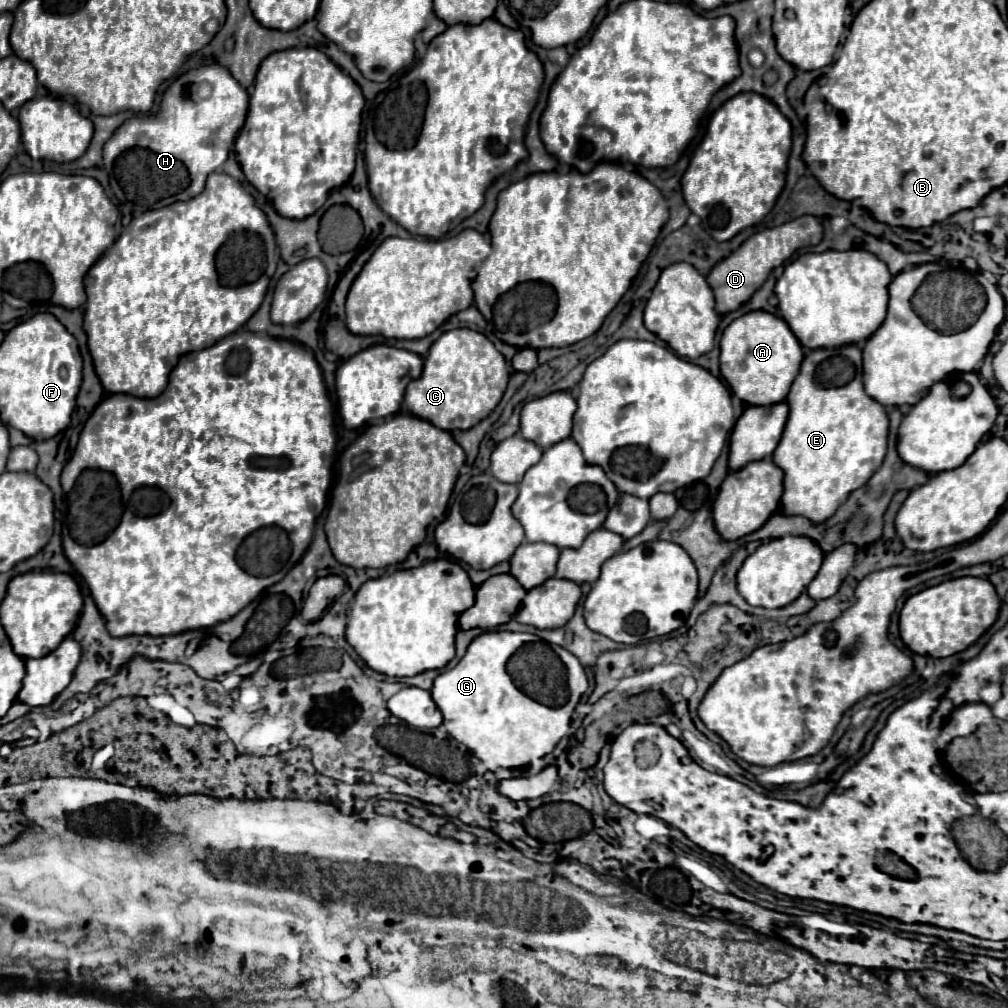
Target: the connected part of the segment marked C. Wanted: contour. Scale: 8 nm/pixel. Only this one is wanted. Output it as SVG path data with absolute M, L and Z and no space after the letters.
M445 331L423 357L423 373L407 385L407 411L439 429L469 429L485 419L501 401L511 369L495 345L479 331Z

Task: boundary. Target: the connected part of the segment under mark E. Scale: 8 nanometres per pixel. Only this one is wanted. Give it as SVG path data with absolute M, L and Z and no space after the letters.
M843 345L835 349L813 349L811 353L805 355L801 371L787 395L789 419L783 437L773 453L773 461L785 473L785 491L781 497L783 513L803 513L803 517L811 517L811 521L823 523L837 511L839 505L845 503L851 491L865 485L869 477L881 467L887 451L889 417L885 413L885 407L865 393L861 377L857 375L853 379L855 366L859 368L861 365L862 350L857 345Z

